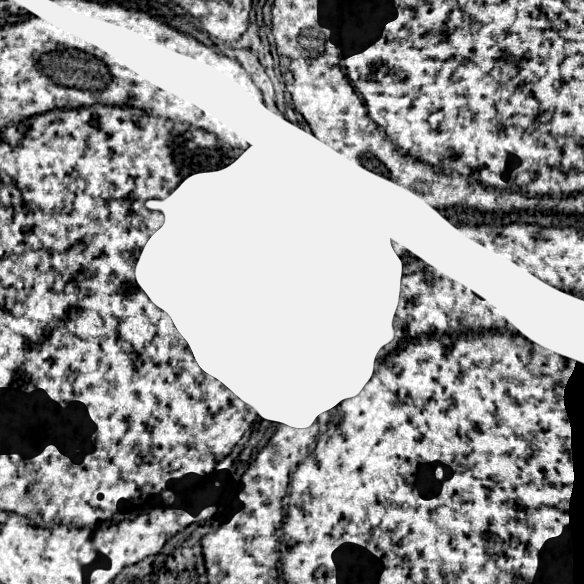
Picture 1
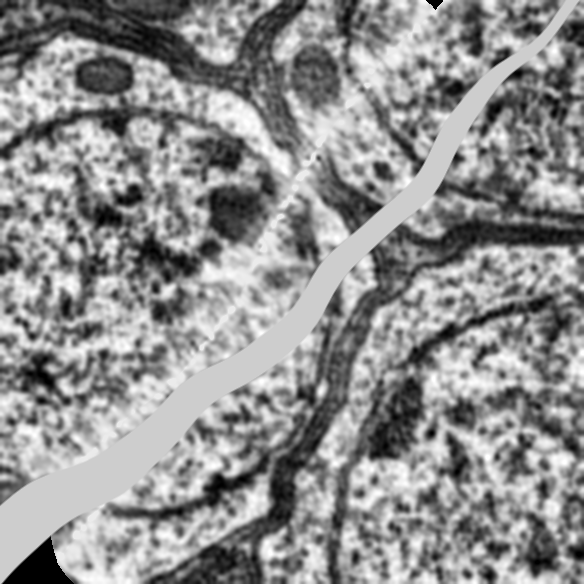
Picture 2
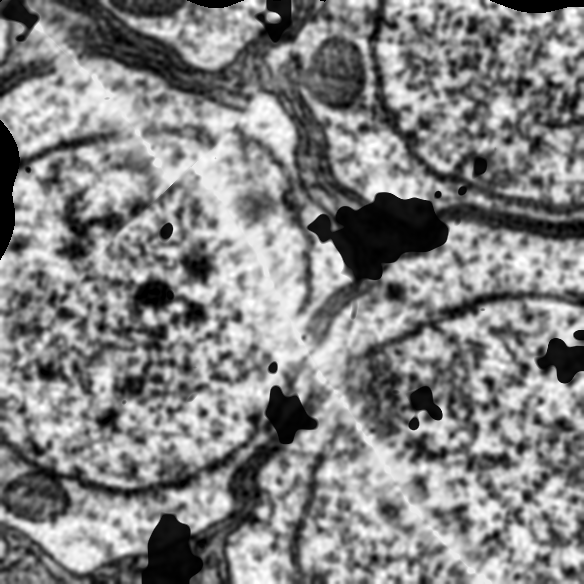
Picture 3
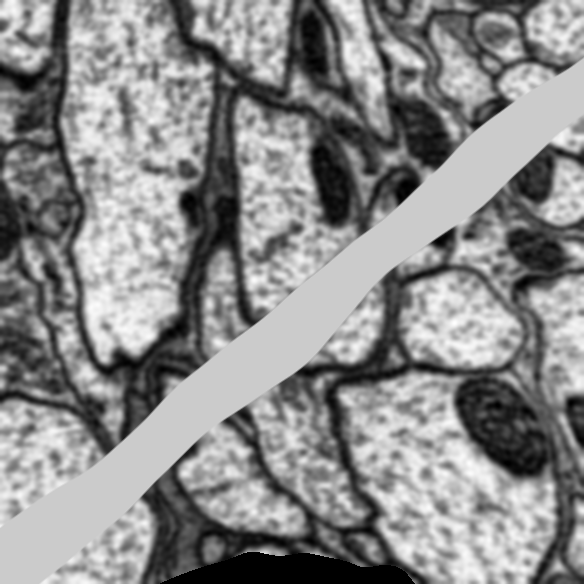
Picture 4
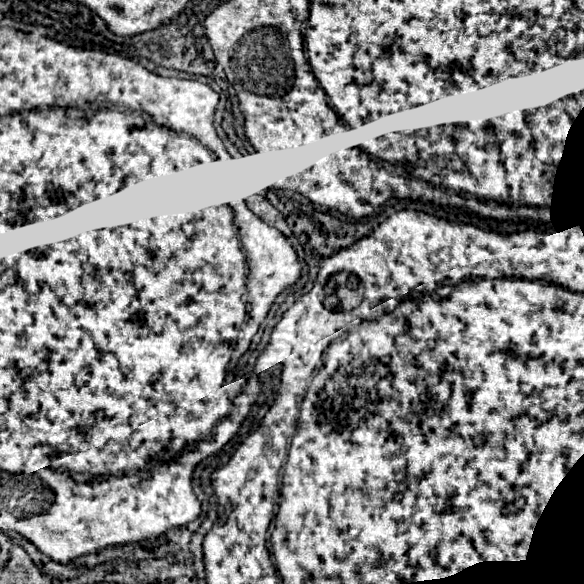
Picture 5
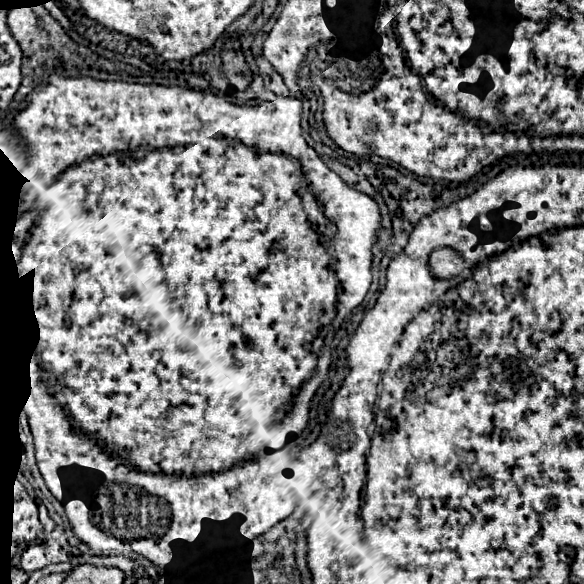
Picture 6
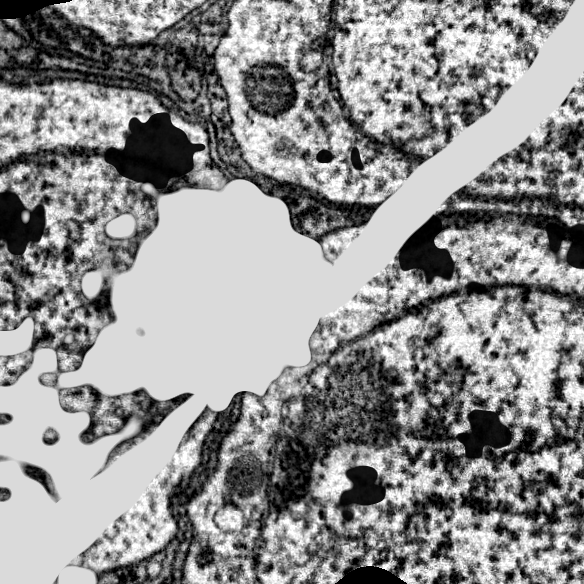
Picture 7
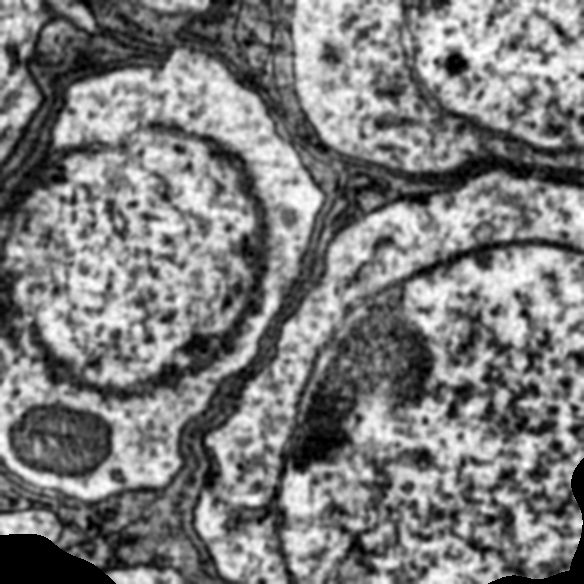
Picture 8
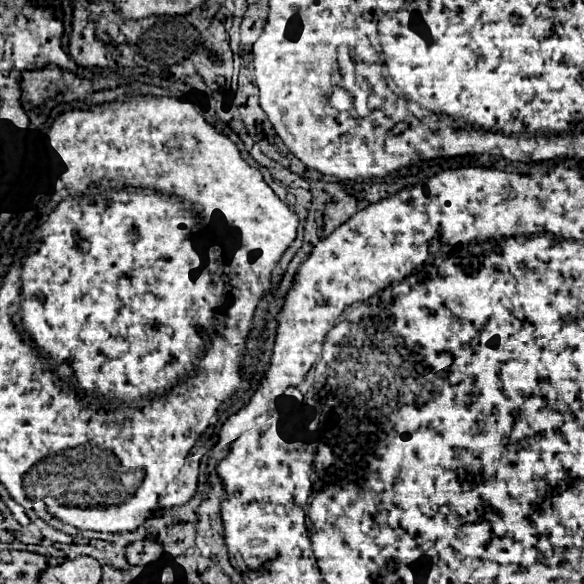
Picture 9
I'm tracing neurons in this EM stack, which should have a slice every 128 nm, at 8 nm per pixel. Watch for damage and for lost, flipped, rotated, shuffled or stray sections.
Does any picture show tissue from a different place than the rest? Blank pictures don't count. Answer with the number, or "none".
4

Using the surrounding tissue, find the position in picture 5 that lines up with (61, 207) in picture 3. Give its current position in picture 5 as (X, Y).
(5, 173)

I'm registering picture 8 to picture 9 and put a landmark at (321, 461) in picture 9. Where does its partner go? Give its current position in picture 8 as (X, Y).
(293, 447)

